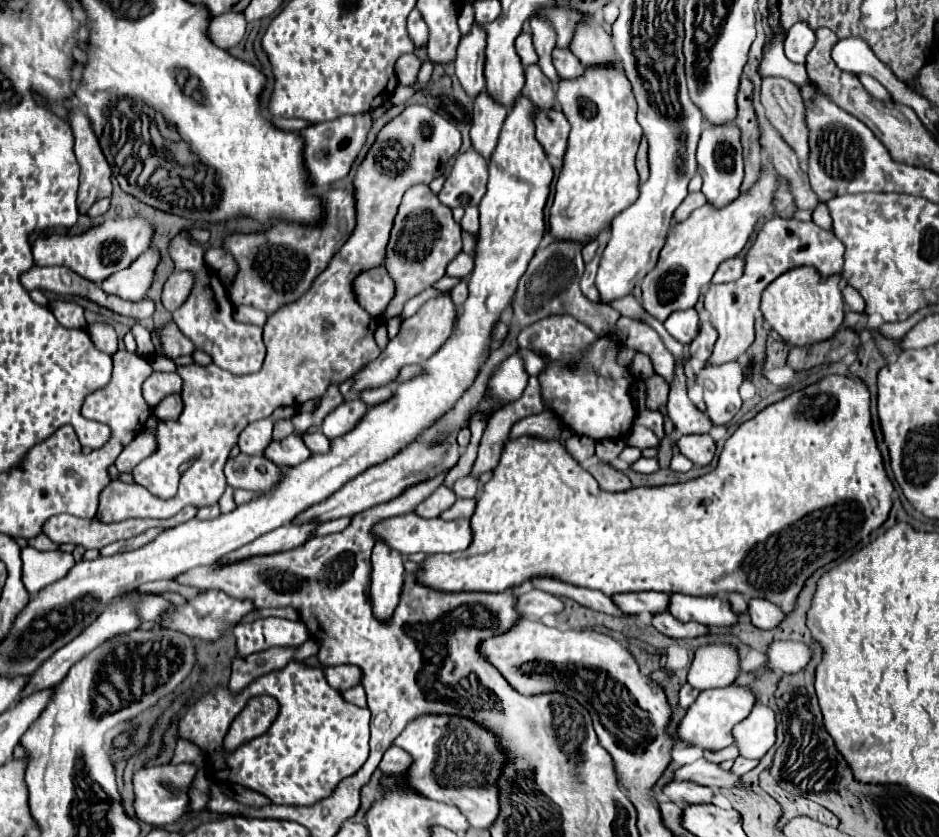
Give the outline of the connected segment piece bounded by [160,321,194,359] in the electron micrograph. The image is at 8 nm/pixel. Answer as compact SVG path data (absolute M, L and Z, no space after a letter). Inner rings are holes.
M172 321L160 331L160 339L170 359L178 359L180 355L190 355L194 351L194 345L190 345L190 341L182 337L182 333L178 333L178 327Z

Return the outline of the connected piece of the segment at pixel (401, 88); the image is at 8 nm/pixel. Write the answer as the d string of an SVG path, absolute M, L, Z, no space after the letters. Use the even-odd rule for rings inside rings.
M398 85L398 89L394 91L394 95L392 95L390 101L392 101L394 105L402 105L402 103L406 103L414 93L416 93L414 87L410 87L410 85Z

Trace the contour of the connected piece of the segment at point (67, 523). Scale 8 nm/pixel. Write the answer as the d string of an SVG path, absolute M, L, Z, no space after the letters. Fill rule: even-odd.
M184 507L176 517L170 517L170 519L126 519L126 521L120 521L120 523L102 523L98 519L80 519L80 517L74 517L74 515L58 515L58 517L52 517L50 523L44 525L44 533L58 545L64 545L64 543L74 543L74 545L82 545L86 549L100 549L100 547L106 547L110 545L112 541L120 541L120 539L130 539L150 527L174 527L174 525L180 525L182 521L190 521L192 517L196 515L196 509L194 507Z

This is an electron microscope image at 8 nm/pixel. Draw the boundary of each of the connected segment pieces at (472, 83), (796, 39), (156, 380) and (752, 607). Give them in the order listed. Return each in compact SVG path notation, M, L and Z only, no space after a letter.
M472 23L472 29L468 35L460 39L458 45L458 57L454 61L456 65L456 77L460 79L466 93L476 97L484 87L484 61L486 61L486 31L480 23Z
M798 21L788 29L788 35L784 41L784 53L792 63L804 63L814 43L816 43L816 31L810 29L806 21Z
M156 371L142 385L144 399L150 407L156 407L158 401L162 401L170 393L180 393L180 389L182 389L182 379L178 373L158 373Z
M760 597L748 601L748 615L750 615L752 625L756 625L760 629L774 629L784 617L784 613L776 605L772 605L770 601L760 599Z

